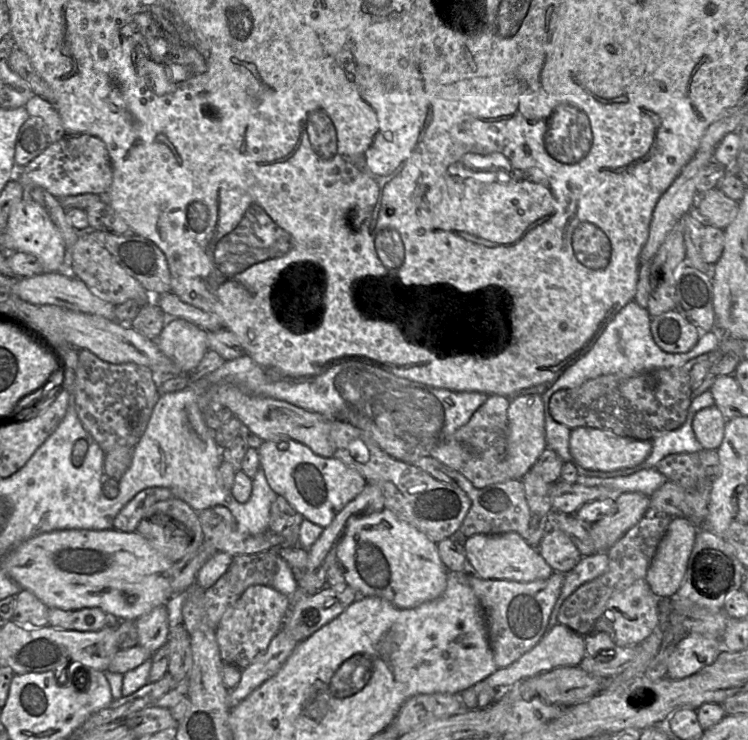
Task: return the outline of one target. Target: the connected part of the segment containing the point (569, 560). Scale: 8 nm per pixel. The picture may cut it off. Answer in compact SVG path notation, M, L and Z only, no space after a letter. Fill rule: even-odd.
M558 529L547 530L537 550L554 571L563 574L572 570L583 557L569 536Z

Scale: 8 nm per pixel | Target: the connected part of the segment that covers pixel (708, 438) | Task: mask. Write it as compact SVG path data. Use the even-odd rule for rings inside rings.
M715 405L695 414L692 428L703 449L718 449L723 441L726 423L727 420Z

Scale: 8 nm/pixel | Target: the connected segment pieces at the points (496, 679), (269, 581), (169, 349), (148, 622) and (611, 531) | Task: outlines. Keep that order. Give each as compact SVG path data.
M556 624L551 630L546 631L539 642L528 652L508 667L497 669L492 675L478 682L472 688L478 694L481 690L492 687L504 690L517 684L523 679L532 677L539 673L551 671L555 668L578 666L585 657L584 637L564 625Z
M270 548L257 554L234 556L226 571L232 592L241 596L250 586L272 587L277 571L278 551L279 548Z
M168 320L156 340L161 352L178 369L178 374L189 374L209 350L208 332L184 320Z
M166 605L154 608L136 620L139 643L151 653L157 652L169 640L170 626Z
M620 493L613 510L589 526L596 552L606 552L639 522L649 506L650 497L643 493Z

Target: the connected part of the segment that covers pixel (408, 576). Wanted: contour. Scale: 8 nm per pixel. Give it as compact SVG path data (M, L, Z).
M386 508L367 516L351 518L336 548L336 556L343 566L346 584L353 588L359 597L379 597L400 609L416 608L437 599L447 585L448 570L440 559L437 543Z

